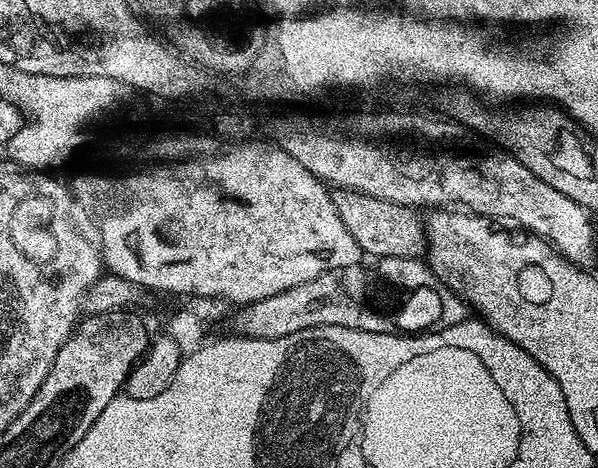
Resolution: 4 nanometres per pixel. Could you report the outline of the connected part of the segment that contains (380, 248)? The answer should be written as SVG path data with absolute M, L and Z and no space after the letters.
M351 190L337 191L334 199L342 222L346 222L350 234L363 253L368 255L369 252L370 255L376 256L375 258L420 258L425 255L424 224L416 217L419 215L413 209Z

